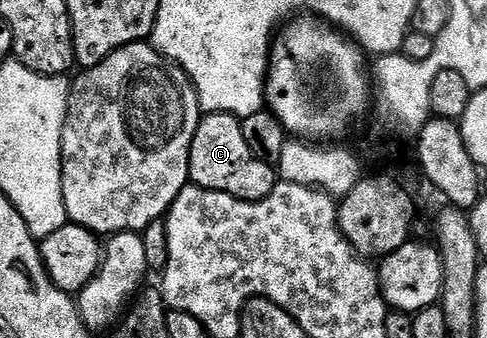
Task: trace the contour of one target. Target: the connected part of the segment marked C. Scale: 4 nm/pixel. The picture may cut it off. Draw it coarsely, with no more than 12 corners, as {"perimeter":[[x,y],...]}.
{"perimeter":[[202,116],[189,180],[244,201],[279,183],[251,151],[242,118]]}

